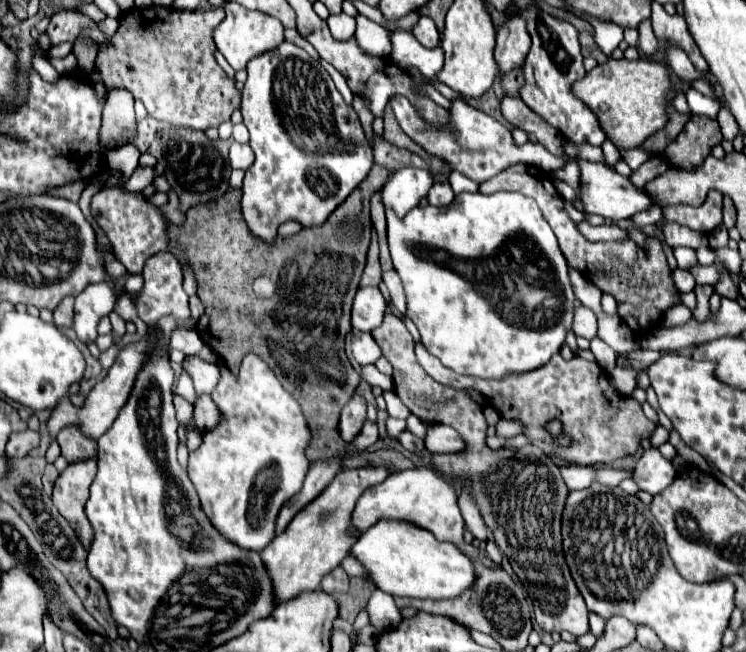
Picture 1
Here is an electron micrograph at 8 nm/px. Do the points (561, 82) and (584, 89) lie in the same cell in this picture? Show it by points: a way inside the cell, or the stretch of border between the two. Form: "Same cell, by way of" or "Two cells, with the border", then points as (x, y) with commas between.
Two cells, with the border (586, 71), (585, 77), (572, 85), (571, 92), (595, 114), (599, 124), (602, 126), (603, 132), (607, 135), (607, 139)

